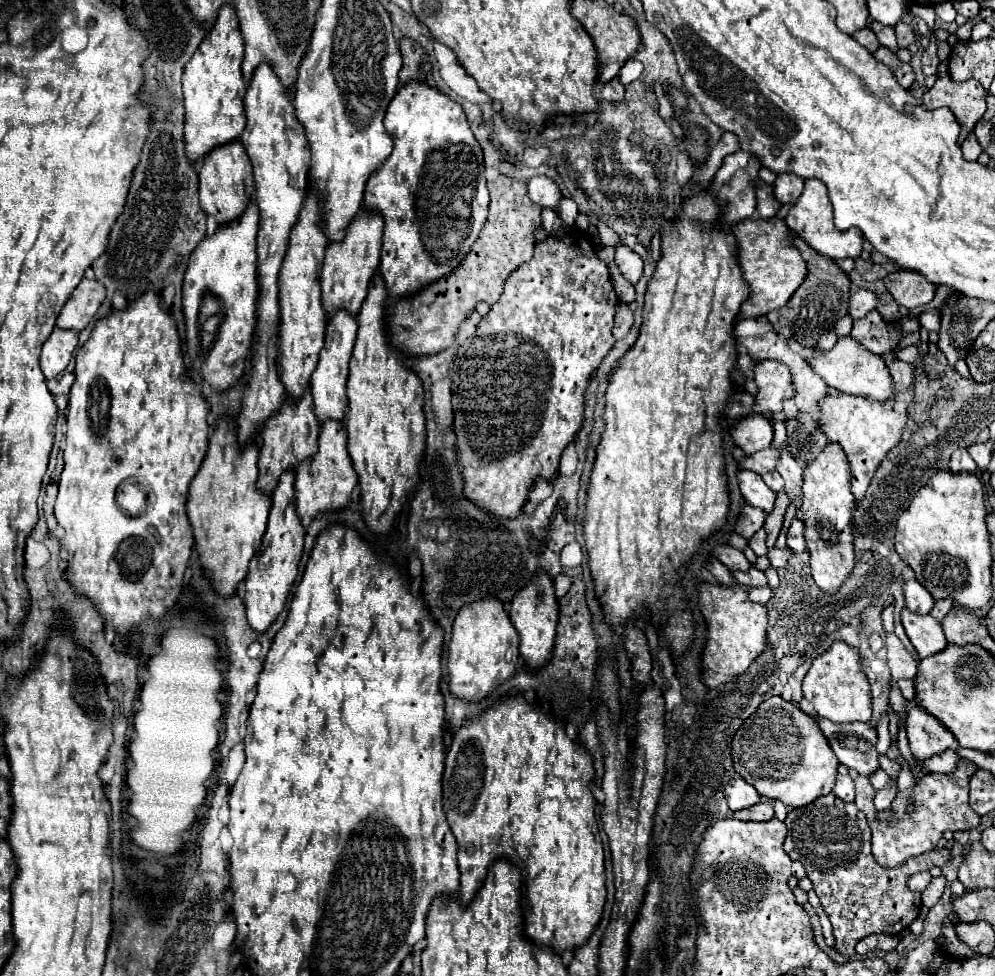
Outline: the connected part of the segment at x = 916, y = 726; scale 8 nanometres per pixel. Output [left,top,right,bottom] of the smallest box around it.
[906,706,958,762]

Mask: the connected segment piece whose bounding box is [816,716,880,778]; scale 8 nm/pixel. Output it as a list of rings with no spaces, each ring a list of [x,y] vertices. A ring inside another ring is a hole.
[[[816,716],[840,764],[856,770],[860,776],[872,776],[880,770],[876,752],[876,730],[866,722],[834,723]]]

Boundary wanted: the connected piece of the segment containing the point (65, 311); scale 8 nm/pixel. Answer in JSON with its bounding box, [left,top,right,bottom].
[56,278,106,332]

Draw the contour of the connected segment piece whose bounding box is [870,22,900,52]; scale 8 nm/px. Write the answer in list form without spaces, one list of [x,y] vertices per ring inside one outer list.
[[[870,22],[870,28],[876,32],[878,42],[880,42],[882,46],[890,48],[892,52],[900,50],[900,48],[898,48],[898,44],[896,44],[896,34],[894,34],[894,28],[890,28],[890,26],[882,26],[882,24],[878,24],[878,22]]]

